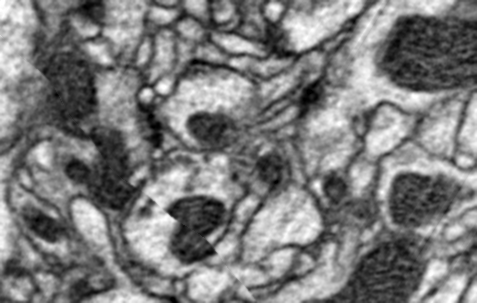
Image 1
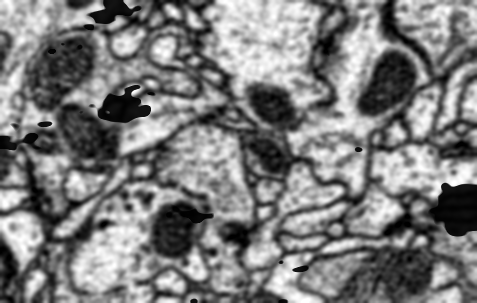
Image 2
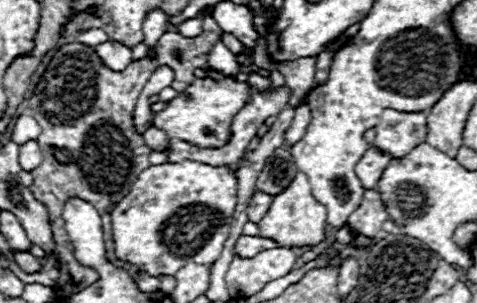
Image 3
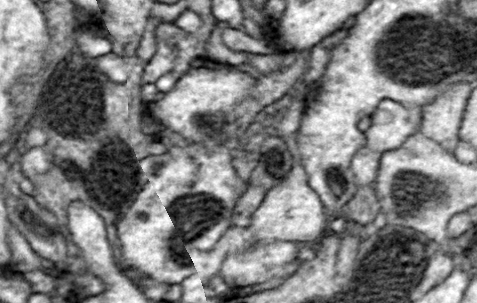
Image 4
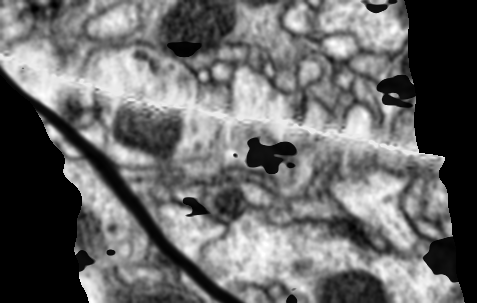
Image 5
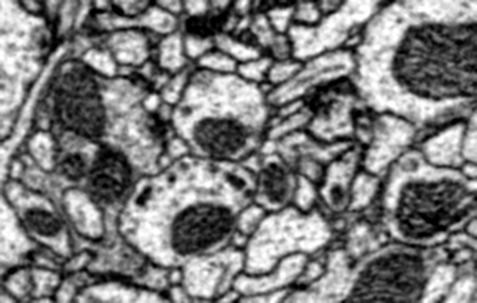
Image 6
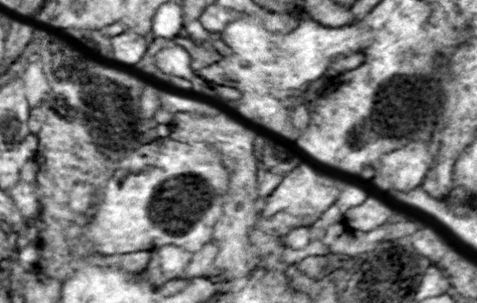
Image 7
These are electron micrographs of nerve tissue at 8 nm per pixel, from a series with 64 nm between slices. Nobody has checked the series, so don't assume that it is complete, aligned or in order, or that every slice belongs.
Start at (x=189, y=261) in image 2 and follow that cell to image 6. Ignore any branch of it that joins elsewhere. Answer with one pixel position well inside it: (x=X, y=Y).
(x=191, y=209)

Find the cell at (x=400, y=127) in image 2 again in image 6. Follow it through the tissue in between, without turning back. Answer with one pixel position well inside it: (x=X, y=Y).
(x=364, y=188)

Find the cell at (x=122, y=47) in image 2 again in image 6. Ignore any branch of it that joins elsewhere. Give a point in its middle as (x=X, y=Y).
(x=101, y=59)

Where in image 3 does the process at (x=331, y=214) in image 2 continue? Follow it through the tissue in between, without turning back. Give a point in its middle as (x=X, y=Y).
(x=247, y=246)

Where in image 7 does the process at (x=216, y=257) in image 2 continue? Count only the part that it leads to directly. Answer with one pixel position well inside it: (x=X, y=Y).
(x=231, y=134)

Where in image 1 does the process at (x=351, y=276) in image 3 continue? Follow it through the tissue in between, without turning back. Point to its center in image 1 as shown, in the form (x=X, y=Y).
(x=349, y=243)

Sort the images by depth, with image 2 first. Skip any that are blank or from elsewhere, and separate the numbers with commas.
2, 7, 5, 3, 4, 1, 6

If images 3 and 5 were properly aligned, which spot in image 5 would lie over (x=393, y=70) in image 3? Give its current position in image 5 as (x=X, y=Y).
(x=346, y=295)

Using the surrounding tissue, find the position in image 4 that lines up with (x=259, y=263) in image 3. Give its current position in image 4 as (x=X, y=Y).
(x=255, y=253)

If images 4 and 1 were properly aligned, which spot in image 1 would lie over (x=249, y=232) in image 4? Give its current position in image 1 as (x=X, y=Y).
(x=247, y=235)

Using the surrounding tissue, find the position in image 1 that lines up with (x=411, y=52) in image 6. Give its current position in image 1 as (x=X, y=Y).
(x=405, y=45)

